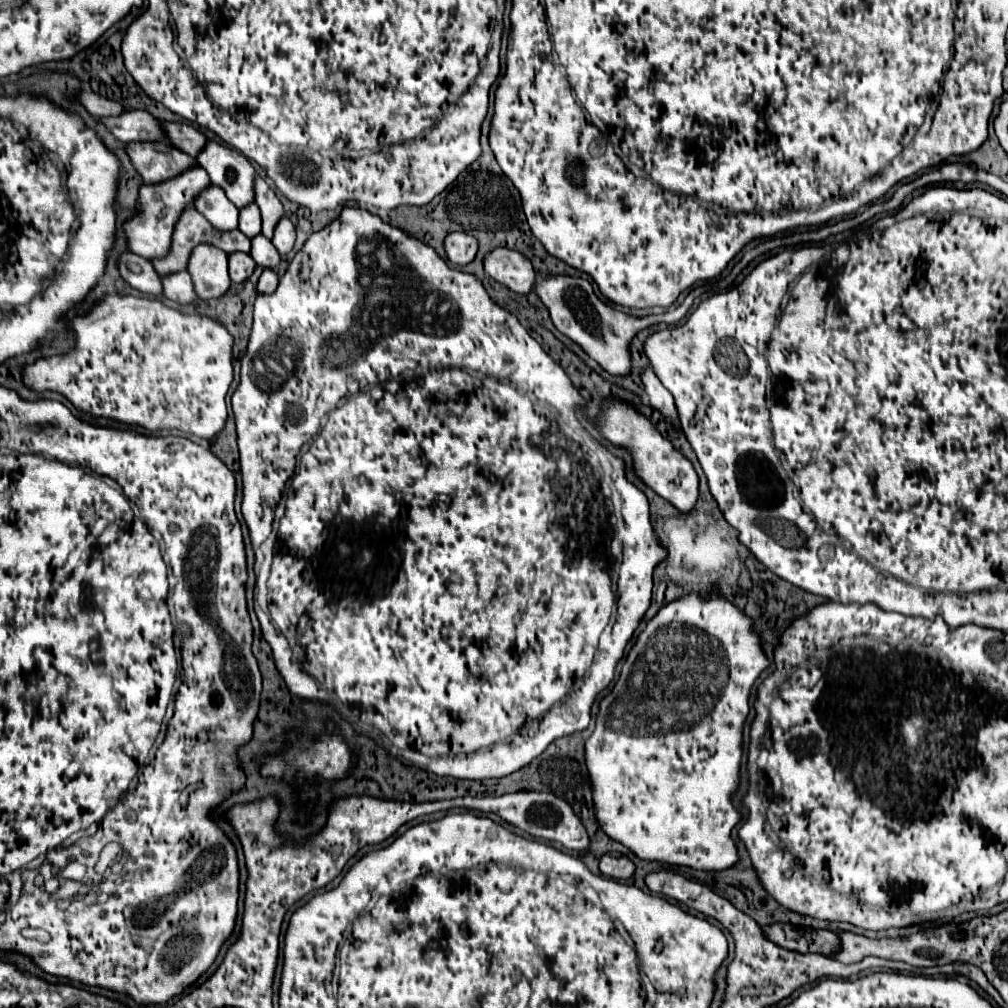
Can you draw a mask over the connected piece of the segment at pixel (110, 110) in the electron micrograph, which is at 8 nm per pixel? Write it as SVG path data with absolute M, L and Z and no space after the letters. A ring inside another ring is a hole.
M81 93L79 101L85 105L85 109L95 115L95 117L107 117L107 115L121 115L123 111L129 111L129 107L117 103L117 101L111 101L111 99L105 99L97 93Z

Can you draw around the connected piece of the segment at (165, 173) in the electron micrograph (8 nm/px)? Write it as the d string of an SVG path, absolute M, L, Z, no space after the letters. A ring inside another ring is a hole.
M167 141L131 143L127 145L127 153L145 183L163 183L179 175L179 171L187 171L191 163L197 163L195 157L179 151Z

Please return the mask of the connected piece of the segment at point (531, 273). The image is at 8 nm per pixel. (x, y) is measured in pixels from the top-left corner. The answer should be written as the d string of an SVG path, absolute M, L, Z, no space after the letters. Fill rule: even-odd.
M501 247L485 257L485 273L519 295L529 295L537 279L535 269L525 255Z

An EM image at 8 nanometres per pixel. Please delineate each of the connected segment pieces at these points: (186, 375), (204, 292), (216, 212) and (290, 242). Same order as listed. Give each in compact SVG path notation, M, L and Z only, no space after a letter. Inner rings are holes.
M107 295L105 301L97 303L93 307L93 311L89 311L87 319L77 319L77 323L71 329L77 333L77 347L73 349L73 353L67 353L63 357L37 359L33 365L27 365L23 369L23 381L25 381L27 387L31 387L35 391L47 391L47 389L49 391L59 391L61 395L65 395L81 411L87 411L87 413L91 413L95 417L109 417L109 419L115 419L115 421L121 421L121 423L129 423L129 425L143 425L147 429L151 429L151 431L155 431L159 427L181 429L185 433L193 433L193 435L205 437L205 439L213 439L217 433L223 431L225 419L227 419L225 395L227 395L227 389L229 389L229 385L233 381L233 365L231 365L231 347L229 345L221 345L221 337L231 337L231 333L221 323L217 323L213 319L207 319L207 317L199 317L199 315L181 315L179 311L165 307L156 298Z
M197 245L189 257L187 271L193 279L195 291L201 299L219 299L229 287L229 271L227 271L227 253L213 245Z
M211 185L195 199L195 209L203 213L213 227L219 227L219 231L233 231L239 227L239 209L217 185Z
M283 217L279 221L279 225L275 227L273 245L277 247L277 251L281 255L287 255L293 249L293 245L295 245L295 227L293 227L293 223L287 217Z

